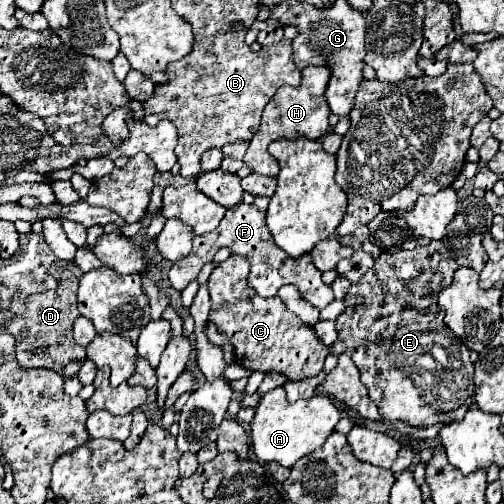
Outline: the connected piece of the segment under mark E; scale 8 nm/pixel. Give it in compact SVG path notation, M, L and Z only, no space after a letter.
M431 240L429 244L419 244L415 246L413 250L401 250L397 254L387 254L383 252L377 260L375 260L375 266L367 271L367 274L363 276L355 284L351 284L347 296L343 298L345 302L345 310L337 316L335 320L335 326L337 326L337 336L343 344L347 344L351 350L353 350L353 362L359 366L359 372L361 372L361 382L367 386L369 390L369 398L377 404L379 408L379 414L385 418L385 420L401 420L401 422L407 422L415 428L427 428L427 426L433 426L437 422L453 422L453 420L461 420L465 410L469 410L469 406L473 404L473 364L469 360L469 348L459 340L459 338L453 338L453 334L449 334L449 330L445 330L445 322L441 322L441 308L437 306L437 294L449 286L449 278L453 276L453 270L457 270L457 262L449 256L449 252L445 250L445 246L441 242L435 242Z

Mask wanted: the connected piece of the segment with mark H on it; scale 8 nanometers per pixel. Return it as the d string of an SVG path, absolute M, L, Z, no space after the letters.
M309 66L303 72L303 80L297 88L291 86L281 86L277 94L271 98L271 102L265 106L263 116L261 116L261 126L255 132L255 136L249 142L247 154L243 158L245 166L249 166L257 174L276 177L280 171L277 160L267 152L267 146L277 140L277 138L295 138L295 136L305 136L309 140L321 138L329 130L329 106L325 102L325 86L329 78L329 68L325 66Z

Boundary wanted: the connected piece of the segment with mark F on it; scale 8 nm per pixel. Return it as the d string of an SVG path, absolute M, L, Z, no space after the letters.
M237 204L235 208L227 208L221 224L217 226L215 232L209 232L205 236L193 238L193 250L187 254L187 258L181 258L177 264L171 266L169 270L169 282L175 290L183 290L191 280L197 278L199 270L207 264L213 262L213 256L219 248L229 248L231 254L239 254L249 260L251 272L247 278L247 284L259 294L259 296L275 296L277 290L285 284L293 284L299 288L299 294L303 300L311 302L317 308L325 308L333 300L333 290L331 286L323 284L321 272L313 266L309 254L303 254L301 258L285 258L285 252L281 252L265 224L265 212L257 210L253 204Z

